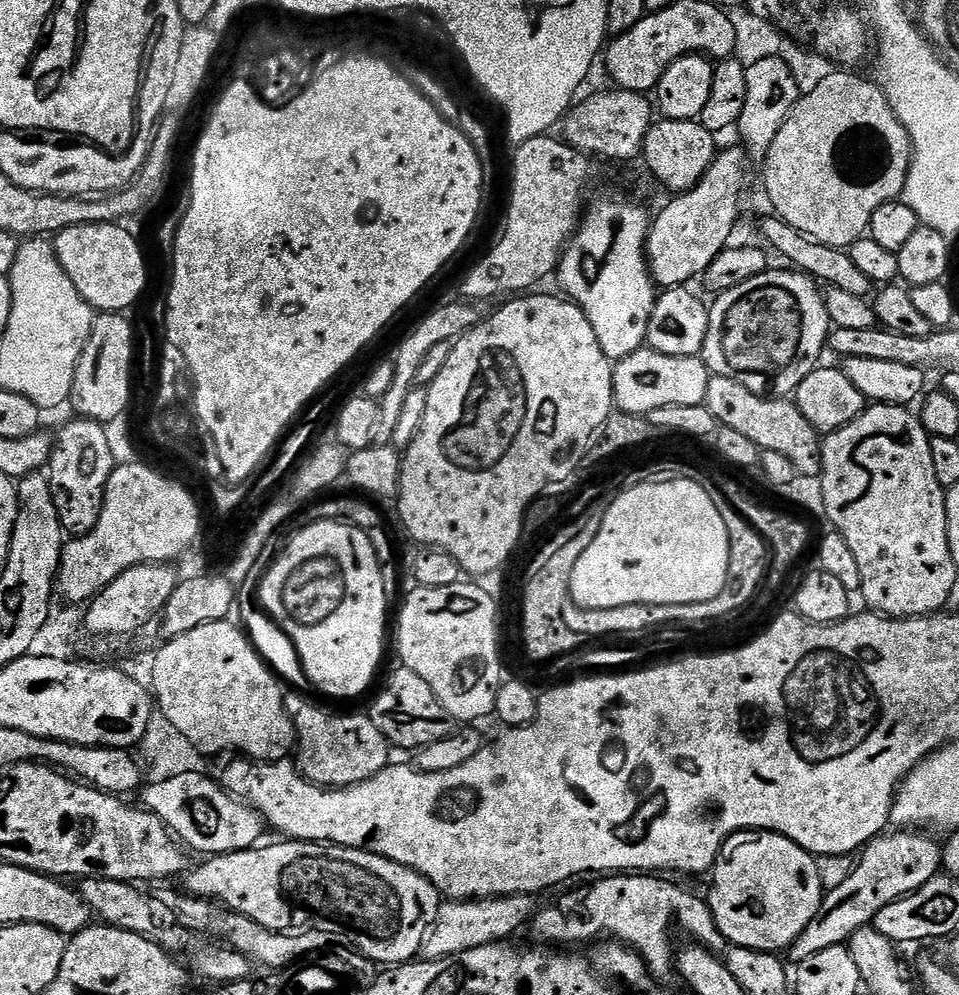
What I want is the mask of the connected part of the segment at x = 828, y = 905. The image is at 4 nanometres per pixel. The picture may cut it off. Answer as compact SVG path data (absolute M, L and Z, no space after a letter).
M892 830L865 844L846 882L825 891L824 901L814 922L810 922L810 926L806 926L806 930L787 949L787 959L797 965L822 950L847 945L848 939L858 929L869 927L875 921L882 906L890 906L890 902L916 892L926 886L930 878L938 875L942 868L941 845L920 832L923 831Z

